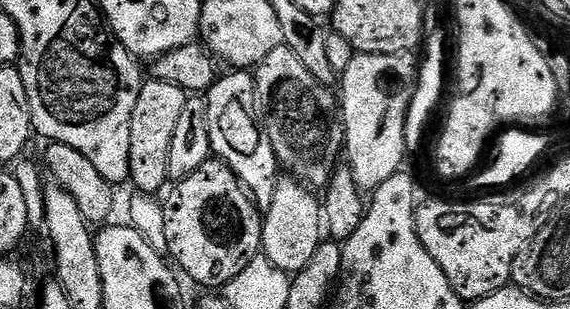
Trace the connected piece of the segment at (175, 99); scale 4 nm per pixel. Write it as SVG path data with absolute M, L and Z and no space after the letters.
M148 79L140 86L140 94L138 95L138 103L134 103L134 115L130 119L130 171L128 172L131 184L136 184L135 188L141 193L147 193L149 195L159 194L159 189L164 184L169 184L170 178L168 175L168 164L170 163L170 142L174 140L174 130L178 124L178 119L182 116L182 107L186 107L189 94L185 93L182 87L174 87L174 83L166 83L165 81L158 81L155 79Z

